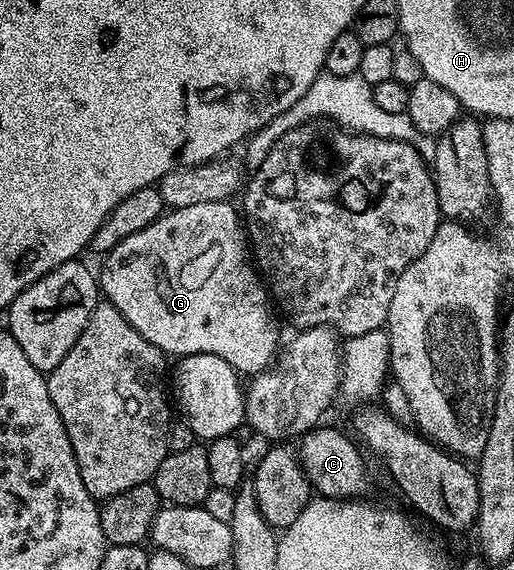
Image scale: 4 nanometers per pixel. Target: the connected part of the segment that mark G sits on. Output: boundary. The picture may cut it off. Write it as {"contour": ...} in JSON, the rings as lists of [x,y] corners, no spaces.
{"contour":[[[226,201],[224,203],[200,203],[199,205],[187,205],[166,210],[161,218],[151,225],[147,225],[147,229],[139,229],[139,233],[131,233],[131,237],[119,241],[119,245],[115,245],[115,249],[108,251],[104,256],[105,264],[102,265],[101,271],[99,270],[99,291],[102,296],[107,297],[107,302],[115,305],[115,309],[119,309],[119,313],[123,313],[123,317],[127,317],[127,321],[131,321],[131,325],[143,338],[151,341],[151,345],[158,347],[166,356],[214,354],[227,361],[242,376],[252,377],[260,375],[262,371],[266,370],[278,354],[277,323],[273,320],[274,308],[271,306],[267,288],[251,258],[251,244],[247,238],[245,224],[238,208],[236,211],[232,207],[233,205],[232,202]]]}

